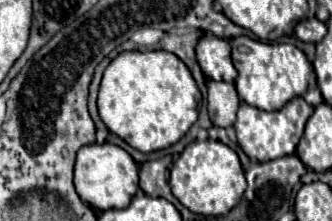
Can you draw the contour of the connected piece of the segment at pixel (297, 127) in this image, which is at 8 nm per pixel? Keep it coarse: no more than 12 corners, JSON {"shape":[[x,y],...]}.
{"shape":[[292,98],[266,112],[238,108],[238,144],[268,162],[294,154],[314,108]]}

